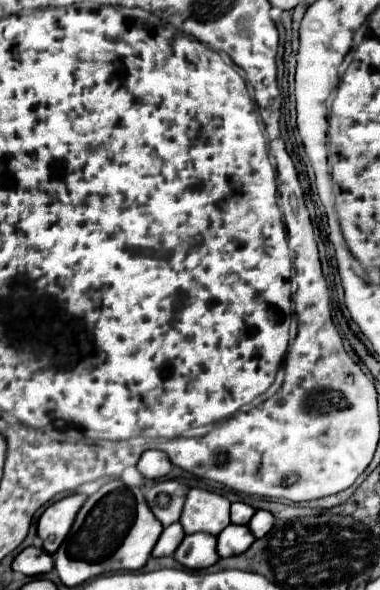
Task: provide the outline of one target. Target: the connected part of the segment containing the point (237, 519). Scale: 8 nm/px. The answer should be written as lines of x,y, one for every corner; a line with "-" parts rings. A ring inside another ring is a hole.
233,503
231,505
231,523
235,525
247,525
249,519
253,517
255,509
249,507
247,503

